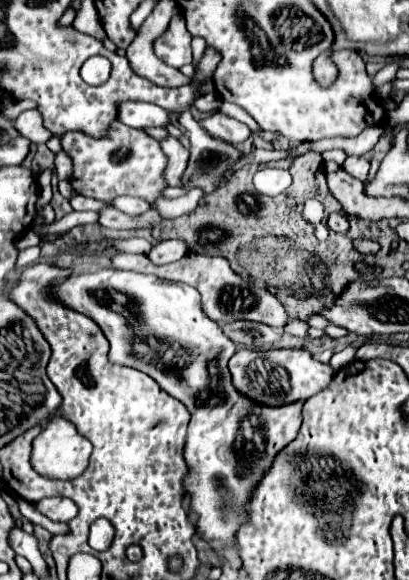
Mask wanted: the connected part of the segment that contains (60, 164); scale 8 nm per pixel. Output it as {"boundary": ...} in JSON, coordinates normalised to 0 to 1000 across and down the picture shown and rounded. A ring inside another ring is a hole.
{"boundary":[[[159,260],[139,264],[139,271],[134,271],[134,298],[144,309],[169,309],[178,298],[178,278]]]}

